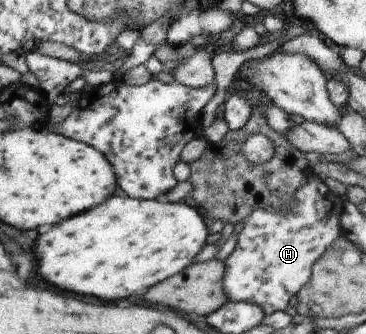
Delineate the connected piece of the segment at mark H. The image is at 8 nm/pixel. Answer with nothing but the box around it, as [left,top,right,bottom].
[221,177,343,315]

